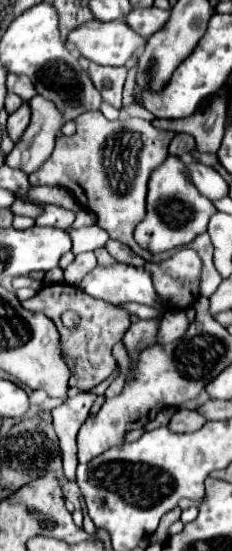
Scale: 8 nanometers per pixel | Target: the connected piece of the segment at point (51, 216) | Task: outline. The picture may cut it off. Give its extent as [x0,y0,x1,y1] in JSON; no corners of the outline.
[35,205,75,229]

